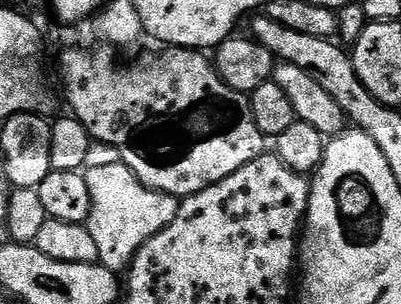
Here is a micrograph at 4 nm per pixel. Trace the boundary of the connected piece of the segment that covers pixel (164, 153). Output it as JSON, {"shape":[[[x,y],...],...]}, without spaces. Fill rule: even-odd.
{"shape":[[[78,45],[69,47],[59,58],[59,82],[63,85],[63,98],[67,101],[68,108],[71,109],[68,111],[91,133],[92,139],[96,143],[104,142],[105,145],[112,146],[119,153],[116,154],[118,161],[126,165],[145,188],[158,193],[171,194],[175,199],[182,200],[225,180],[225,176],[233,176],[233,172],[237,172],[237,168],[249,164],[264,154],[265,135],[261,132],[261,128],[257,128],[257,120],[253,120],[250,97],[244,91],[229,88],[229,84],[225,84],[225,80],[206,53],[198,50],[167,48],[162,51],[164,54],[155,54],[152,58],[145,59],[144,62],[135,62],[132,66],[118,66],[114,56],[111,55],[114,53],[110,49]]]}

